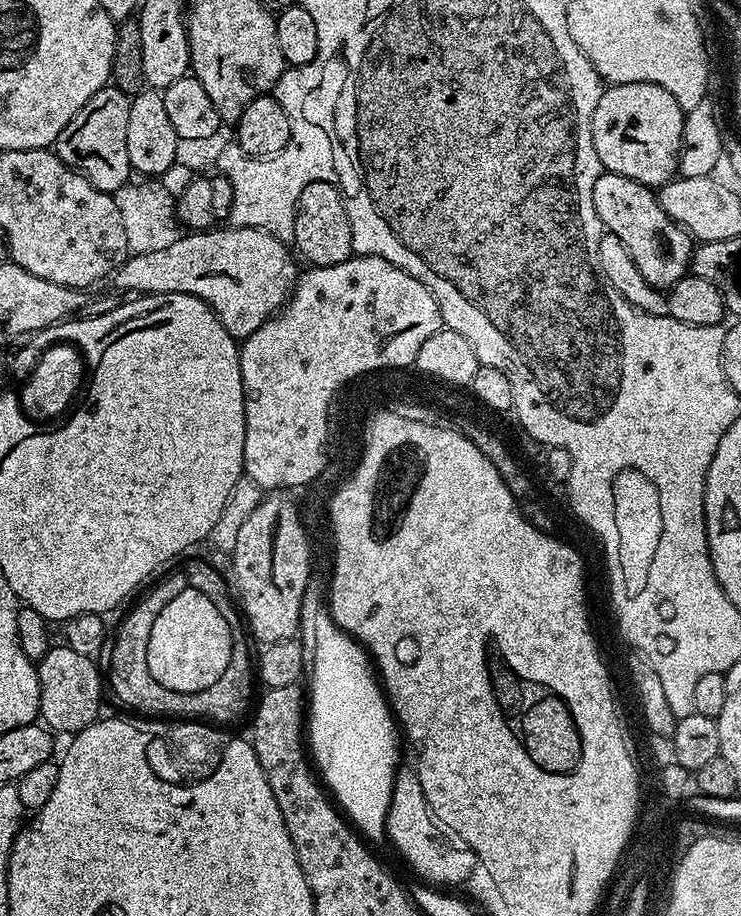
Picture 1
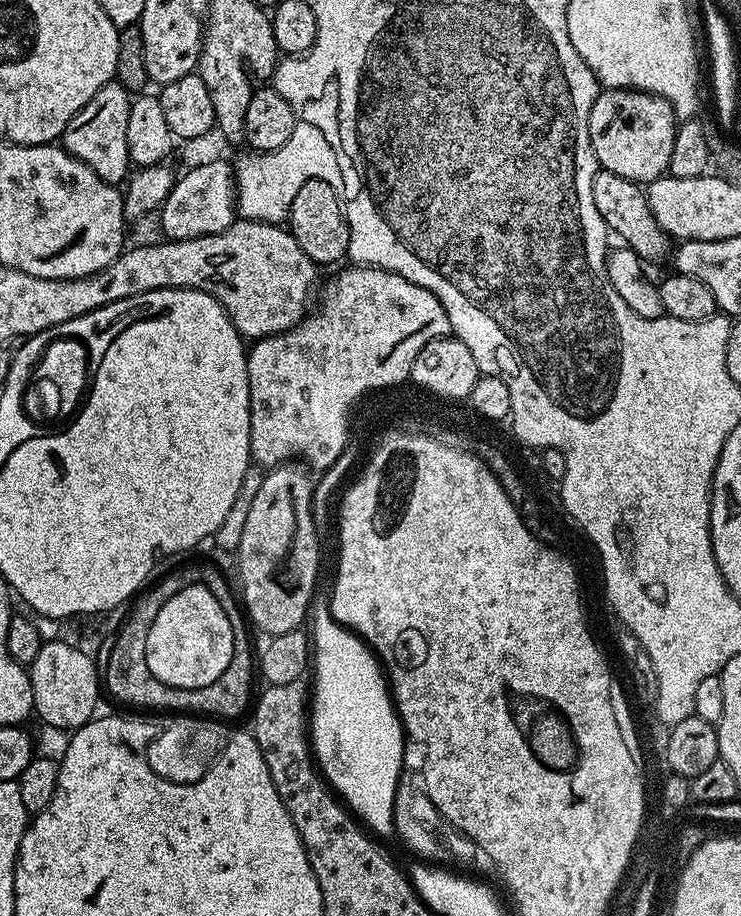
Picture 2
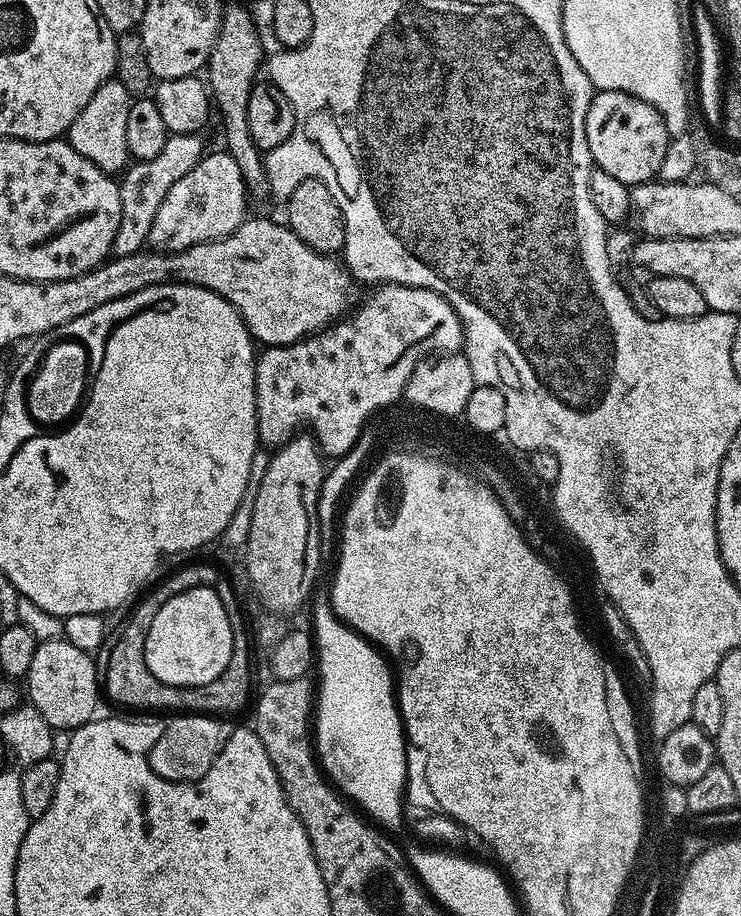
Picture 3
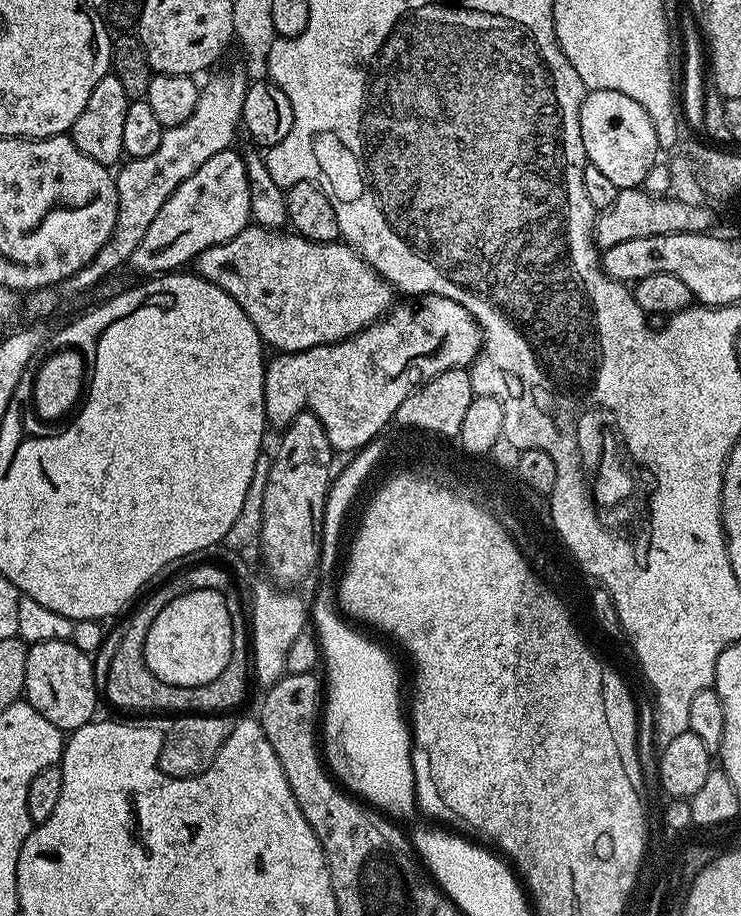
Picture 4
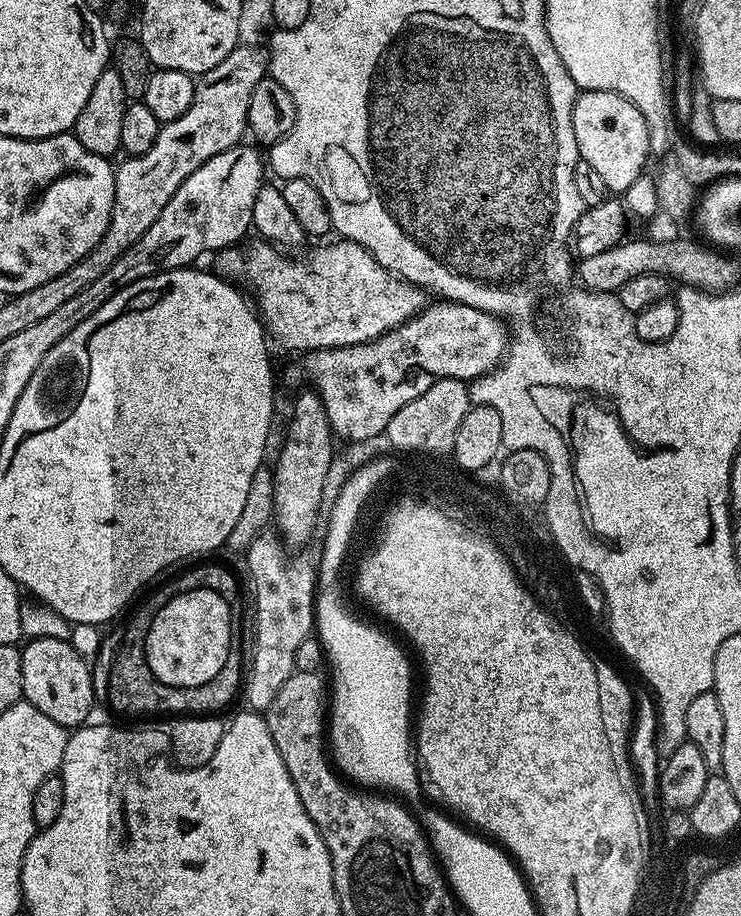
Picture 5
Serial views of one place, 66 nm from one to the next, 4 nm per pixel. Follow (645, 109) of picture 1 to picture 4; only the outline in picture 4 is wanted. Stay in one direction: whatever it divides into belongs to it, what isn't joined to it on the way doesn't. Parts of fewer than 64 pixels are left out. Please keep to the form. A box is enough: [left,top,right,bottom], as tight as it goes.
[580,90,661,188]

